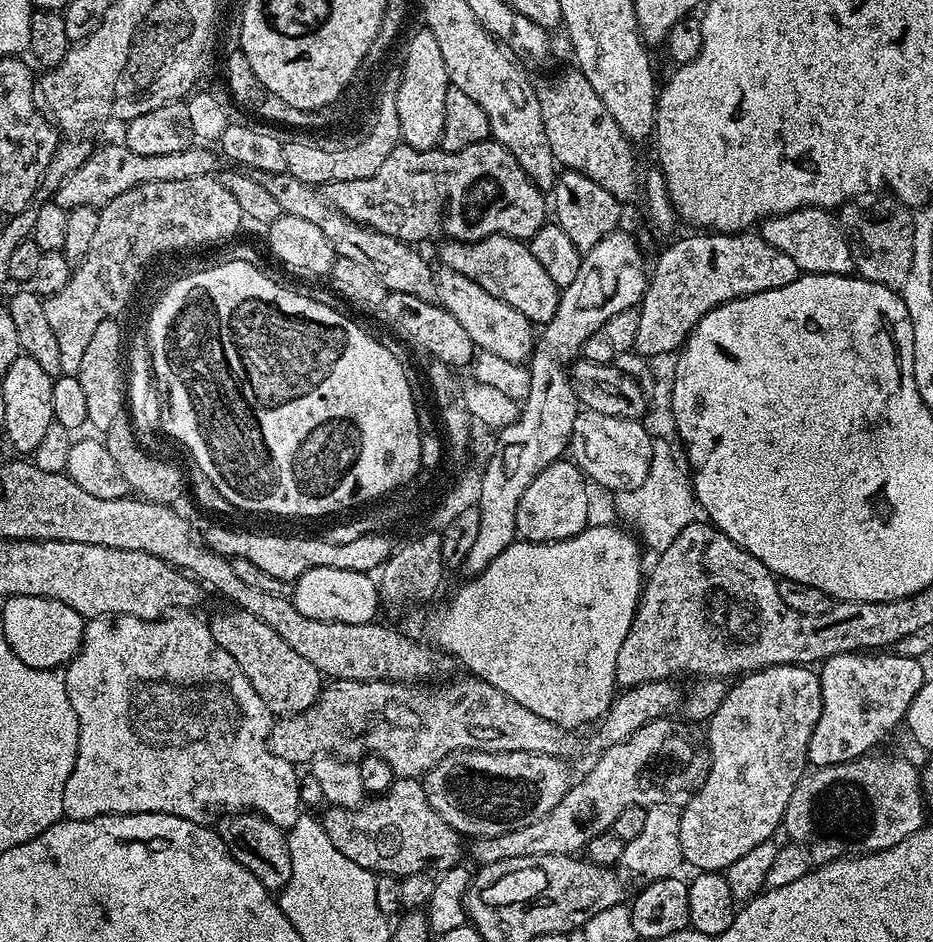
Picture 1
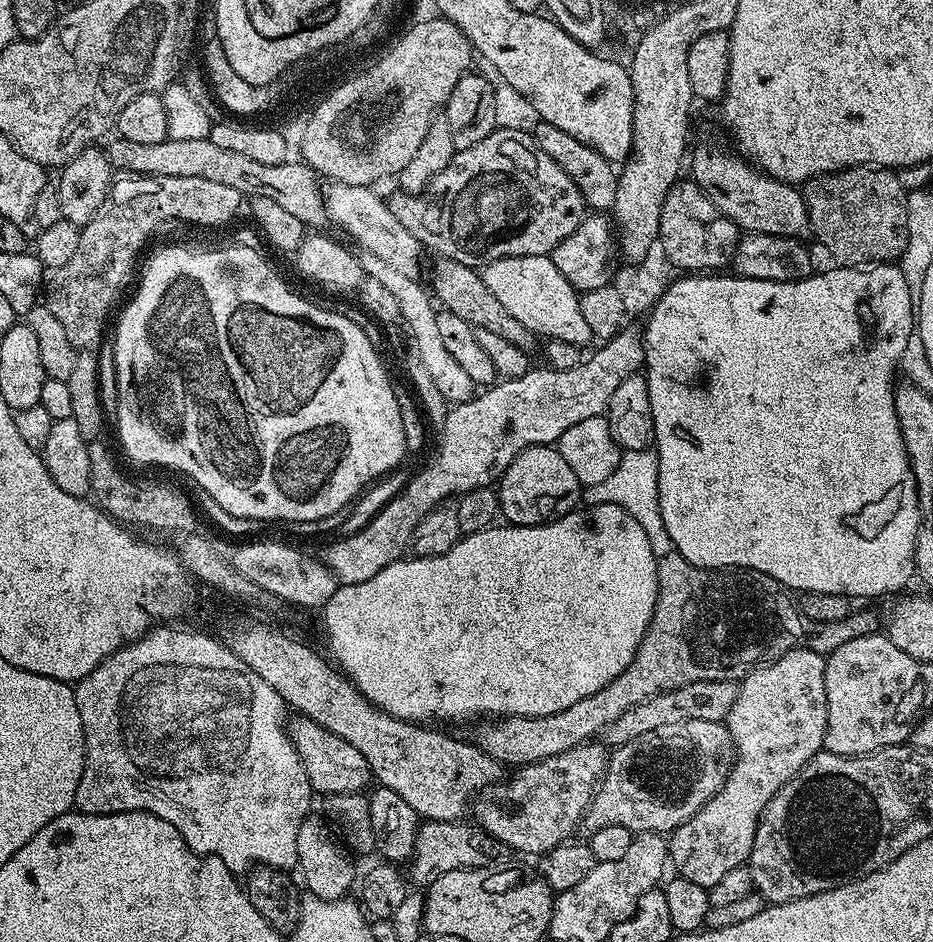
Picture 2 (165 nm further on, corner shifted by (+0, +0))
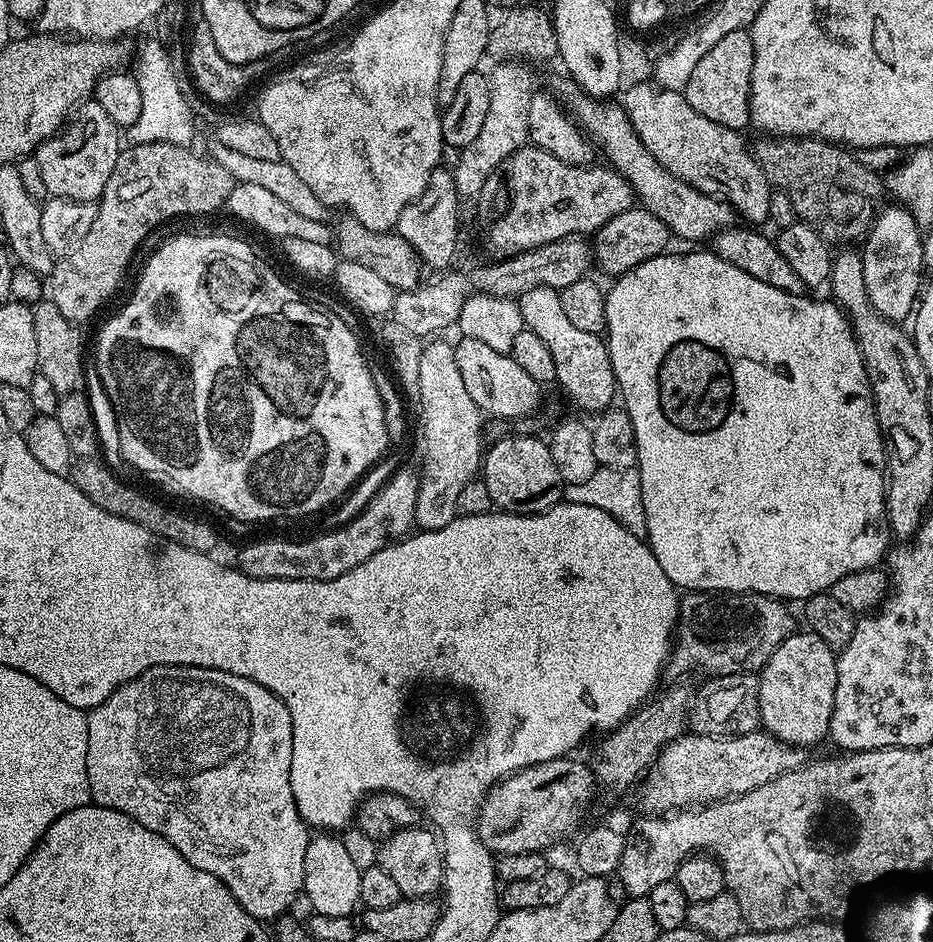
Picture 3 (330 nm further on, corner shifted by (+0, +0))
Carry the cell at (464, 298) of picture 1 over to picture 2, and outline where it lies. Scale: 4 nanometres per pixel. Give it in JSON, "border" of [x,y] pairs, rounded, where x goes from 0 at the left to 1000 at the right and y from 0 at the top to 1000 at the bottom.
{"border":[[[352,193],[346,196],[347,221],[352,224],[352,234],[360,237],[369,246],[374,246],[387,260],[389,266],[405,270],[418,282],[431,287],[431,291],[446,293],[450,285],[450,268],[452,260],[422,231],[417,223],[413,209],[403,205],[399,197],[371,197]]]}

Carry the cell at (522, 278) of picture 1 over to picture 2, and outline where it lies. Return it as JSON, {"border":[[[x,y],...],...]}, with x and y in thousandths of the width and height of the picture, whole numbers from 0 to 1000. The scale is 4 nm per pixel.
{"border":[[[591,271],[534,274],[520,282],[517,292],[525,312],[529,312],[546,333],[555,338],[555,342],[559,342],[564,350],[573,352],[576,358],[606,361],[623,367],[636,364],[632,346],[628,346],[628,338],[624,338],[623,311],[602,295]]]}

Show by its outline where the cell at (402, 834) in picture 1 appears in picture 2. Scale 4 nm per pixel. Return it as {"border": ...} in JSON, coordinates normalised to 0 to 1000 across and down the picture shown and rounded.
{"border":[[[454,870],[451,874],[450,880],[446,882],[446,897],[439,910],[439,918],[442,917],[439,934],[443,939],[458,941],[463,938],[469,931],[482,924],[523,921],[531,918],[527,916],[536,908],[541,908],[542,901],[537,892],[529,890],[513,877],[497,874],[487,870]]]}

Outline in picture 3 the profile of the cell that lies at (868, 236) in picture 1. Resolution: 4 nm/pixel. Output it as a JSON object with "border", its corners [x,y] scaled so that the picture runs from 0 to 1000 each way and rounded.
{"border":[[[837,144],[815,146],[808,153],[808,165],[817,176],[824,195],[847,210],[854,235],[867,238],[892,261],[913,261],[929,252],[935,235],[941,228],[939,215],[949,211],[950,201],[944,184],[928,180],[908,156],[891,149]]]}

